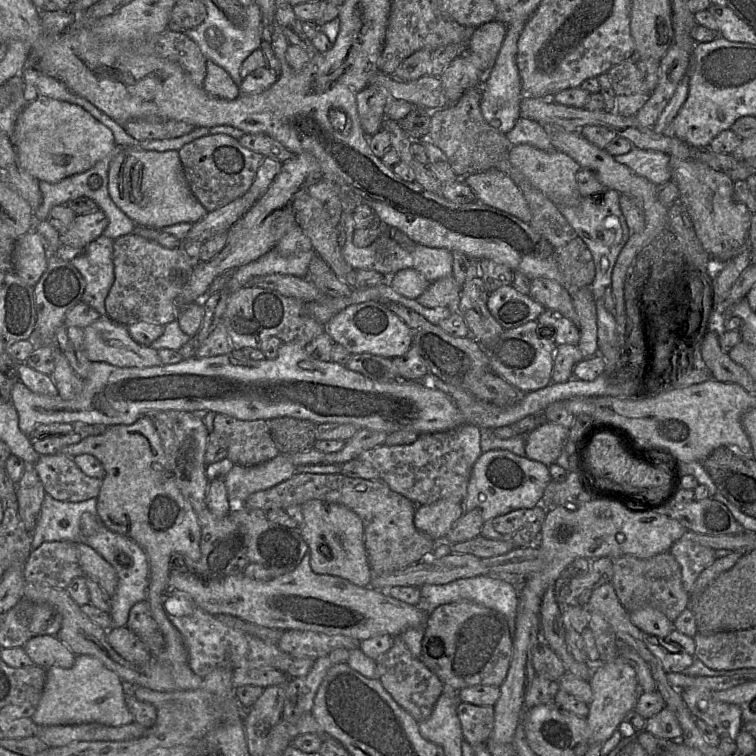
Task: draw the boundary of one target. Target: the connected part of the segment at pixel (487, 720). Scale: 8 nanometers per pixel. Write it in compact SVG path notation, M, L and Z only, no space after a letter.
M458 702L457 716L460 721L463 739L470 745L485 744L494 726L494 708Z

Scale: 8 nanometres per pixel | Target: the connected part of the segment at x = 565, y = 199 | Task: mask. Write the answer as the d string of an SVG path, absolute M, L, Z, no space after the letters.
M520 144L510 146L508 158L513 167L558 208L571 207L578 204L580 195L576 186L575 176L580 166L567 154L555 148L545 151L528 144Z

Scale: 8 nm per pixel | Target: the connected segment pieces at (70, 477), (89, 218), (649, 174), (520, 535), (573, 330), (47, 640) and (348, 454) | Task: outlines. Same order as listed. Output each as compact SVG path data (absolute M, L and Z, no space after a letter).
M41 455L33 467L45 492L58 501L82 502L100 493L102 480L87 476L67 455Z
M98 210L86 215L76 215L65 233L59 235L62 246L84 249L90 242L102 236L108 225L105 213Z
M632 147L629 152L613 158L617 163L627 166L635 174L656 185L671 180L670 156L661 151Z
M541 500L533 508L522 508L507 514L494 517L484 522L480 535L487 539L510 543L513 548L528 547L537 544L547 509L542 507Z
M545 309L536 319L544 335L552 338L557 345L578 345L580 333L578 327L561 313Z
M52 635L33 637L23 649L34 665L45 670L51 667L71 668L77 656L57 636Z
M359 429L341 450L327 453L322 463L341 464L356 459L363 451L382 445L387 436L385 432Z

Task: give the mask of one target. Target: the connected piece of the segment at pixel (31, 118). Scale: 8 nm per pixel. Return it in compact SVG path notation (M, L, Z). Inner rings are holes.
M39 98L23 107L17 116L11 142L21 166L37 180L49 183L87 171L112 153L116 145L112 131L82 107L50 98Z

